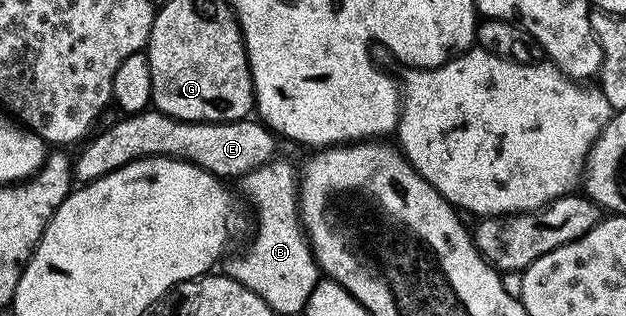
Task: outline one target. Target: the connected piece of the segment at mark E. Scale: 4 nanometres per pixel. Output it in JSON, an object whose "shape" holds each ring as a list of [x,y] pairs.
{"shape":[[[150,108],[142,114],[126,114],[118,119],[114,126],[98,129],[80,147],[82,150],[77,158],[75,154],[73,172],[78,183],[93,182],[140,158],[160,157],[182,158],[211,172],[216,178],[240,180],[246,174],[263,168],[263,164],[274,161],[276,155],[273,153],[277,150],[278,139],[273,131],[264,122],[252,117],[234,122],[180,122],[178,118]]]}

